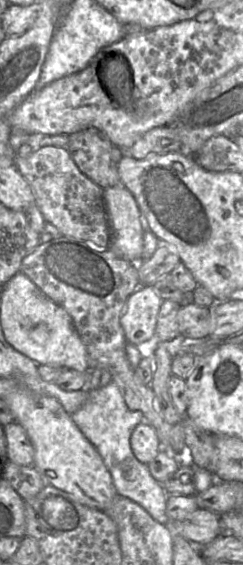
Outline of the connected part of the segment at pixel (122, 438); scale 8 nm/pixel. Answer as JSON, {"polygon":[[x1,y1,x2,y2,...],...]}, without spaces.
{"polygon":[[111,381,105,387,89,390,86,402,71,418,100,454,117,493,139,504,160,524,167,525,170,522,166,514,169,494,151,475,147,464,135,457,130,445,132,432,144,420,143,412,130,410,118,385]]}

